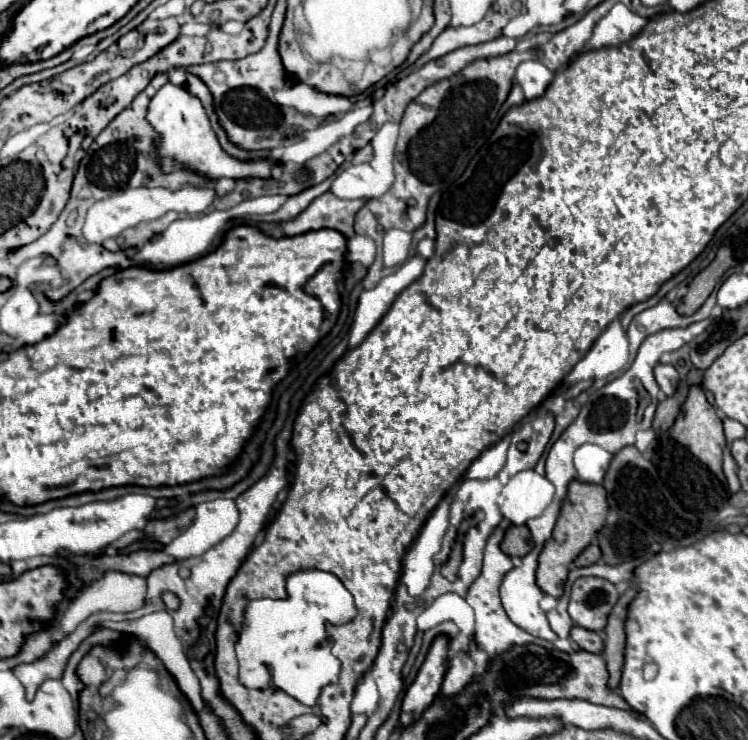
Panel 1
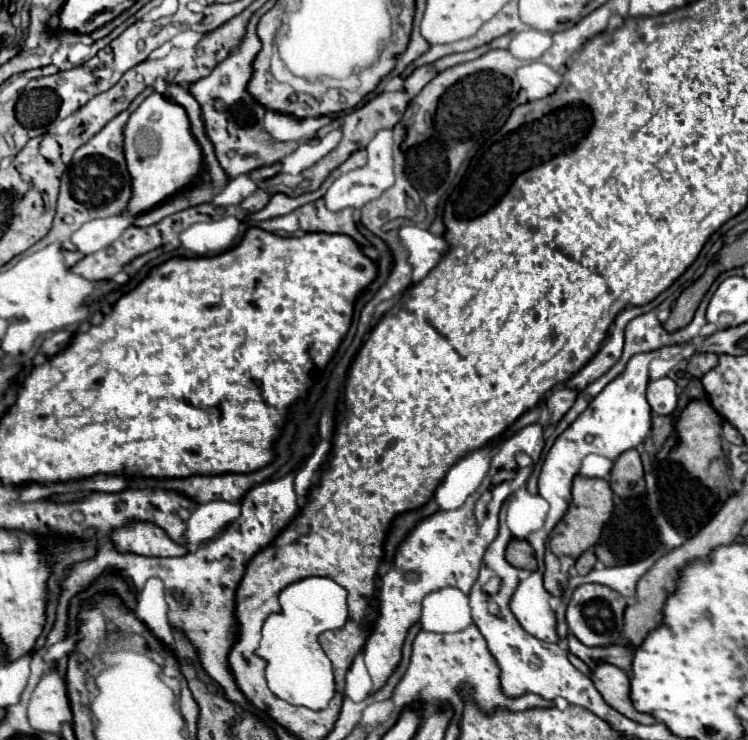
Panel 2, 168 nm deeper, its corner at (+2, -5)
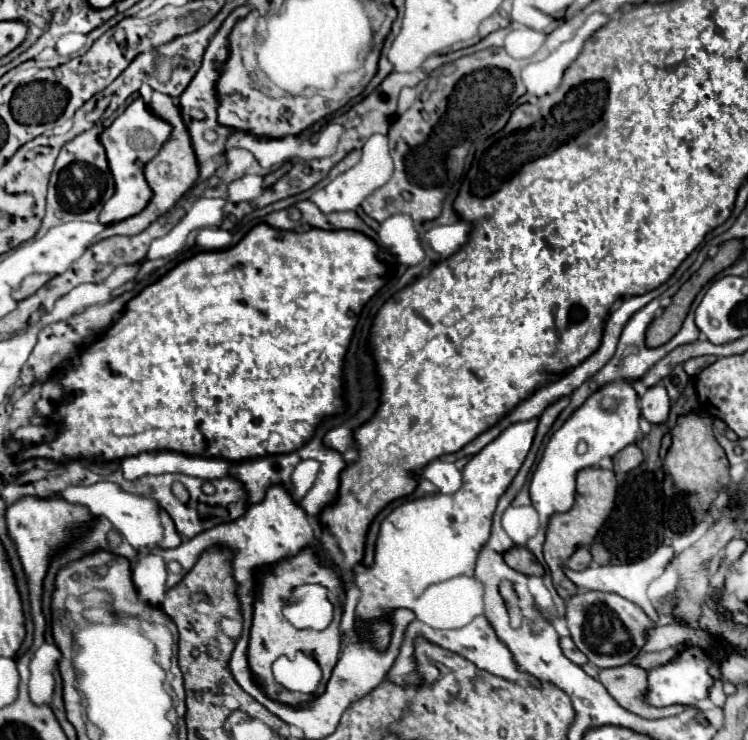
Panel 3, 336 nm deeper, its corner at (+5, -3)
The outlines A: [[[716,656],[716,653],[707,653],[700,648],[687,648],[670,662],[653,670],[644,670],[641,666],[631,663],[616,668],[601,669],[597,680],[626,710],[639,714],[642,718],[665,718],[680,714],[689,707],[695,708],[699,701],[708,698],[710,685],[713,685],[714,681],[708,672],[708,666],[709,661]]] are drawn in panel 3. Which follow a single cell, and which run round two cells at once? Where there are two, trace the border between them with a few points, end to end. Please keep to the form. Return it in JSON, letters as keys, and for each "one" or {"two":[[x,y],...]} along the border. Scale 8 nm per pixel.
{"A":{"two":[[649,671],[645,694],[647,703],[654,706],[685,704],[688,707]]}}

